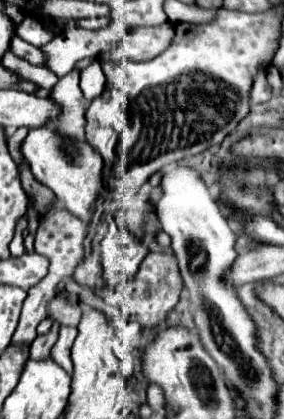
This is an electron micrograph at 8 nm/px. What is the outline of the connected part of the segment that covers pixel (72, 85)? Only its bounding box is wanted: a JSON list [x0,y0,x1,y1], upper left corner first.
[50,69,84,137]

